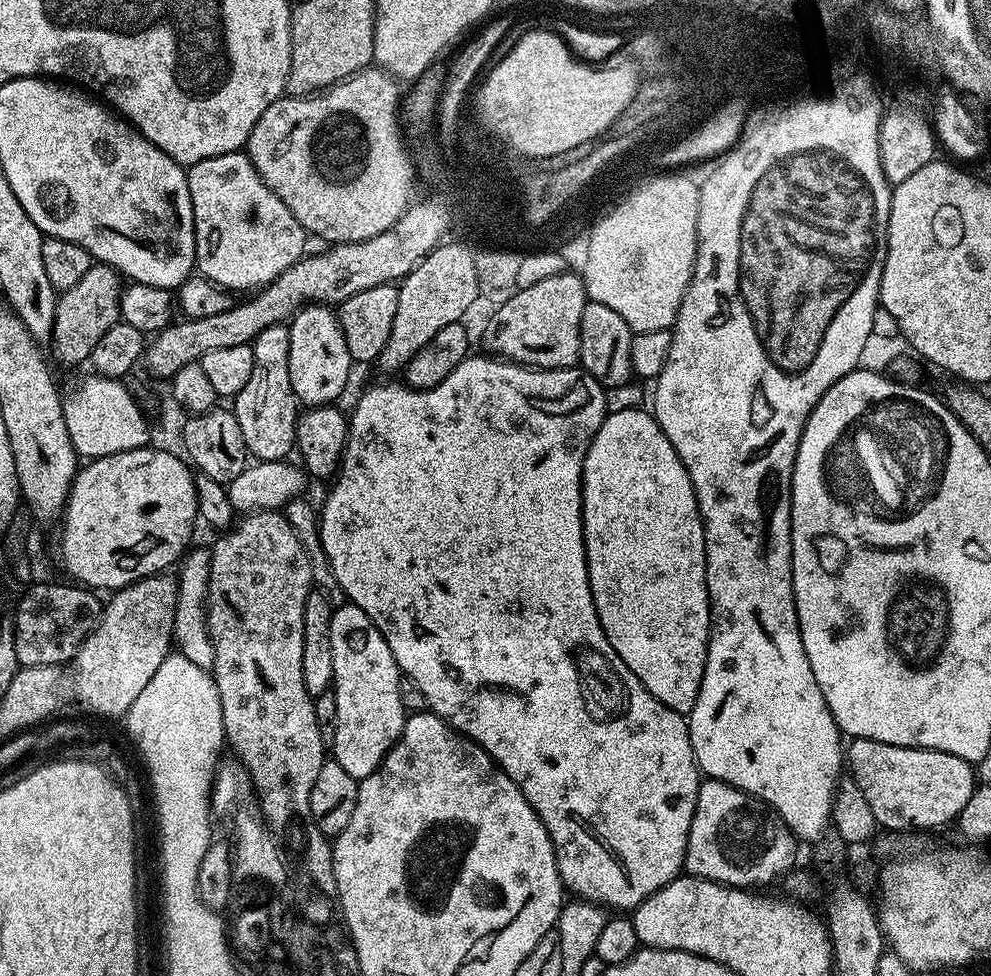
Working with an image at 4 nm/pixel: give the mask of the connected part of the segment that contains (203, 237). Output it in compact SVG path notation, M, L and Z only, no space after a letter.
M243 151L206 158L187 169L196 235L195 271L229 293L252 294L305 255L304 227L262 182Z

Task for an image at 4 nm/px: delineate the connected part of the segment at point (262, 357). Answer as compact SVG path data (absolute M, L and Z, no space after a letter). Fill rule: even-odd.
M288 324L266 326L251 343L254 350L254 370L246 386L234 397L234 411L242 429L249 457L257 461L287 461L296 448L298 401L290 386L290 334Z

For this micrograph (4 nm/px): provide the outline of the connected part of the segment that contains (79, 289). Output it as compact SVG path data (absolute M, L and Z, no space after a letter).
M93 263L74 286L59 293L54 310L54 324L50 337L51 359L72 368L89 359L102 338L120 320L120 290L122 277L114 268Z

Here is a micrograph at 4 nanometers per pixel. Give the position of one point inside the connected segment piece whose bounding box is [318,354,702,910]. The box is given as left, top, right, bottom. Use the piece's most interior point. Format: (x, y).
(455, 518)

